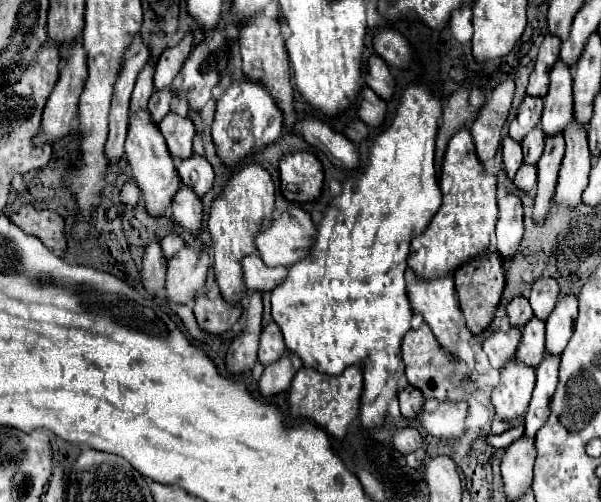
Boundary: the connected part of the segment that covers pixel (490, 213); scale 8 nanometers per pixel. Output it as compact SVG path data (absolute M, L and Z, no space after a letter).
M463 126L447 144L443 166L441 166L441 192L443 204L433 216L427 230L411 240L409 268L421 278L435 278L453 272L467 260L487 252L491 246L491 234L497 222L497 202L495 202L495 176L487 174L483 162L477 158L473 136L467 126Z

